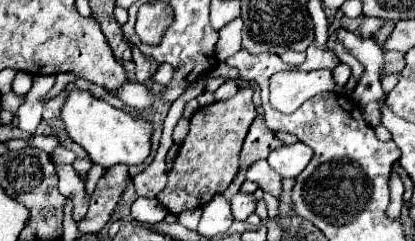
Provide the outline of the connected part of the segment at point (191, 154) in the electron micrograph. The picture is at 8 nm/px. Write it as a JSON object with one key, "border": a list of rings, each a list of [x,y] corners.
{"border":[[[240,89],[226,101],[200,107],[190,119],[190,133],[180,147],[172,171],[168,173],[168,183],[156,199],[170,213],[180,215],[186,209],[204,207],[214,195],[222,193],[238,173],[240,149],[256,115],[258,111],[252,103],[252,89]]]}

